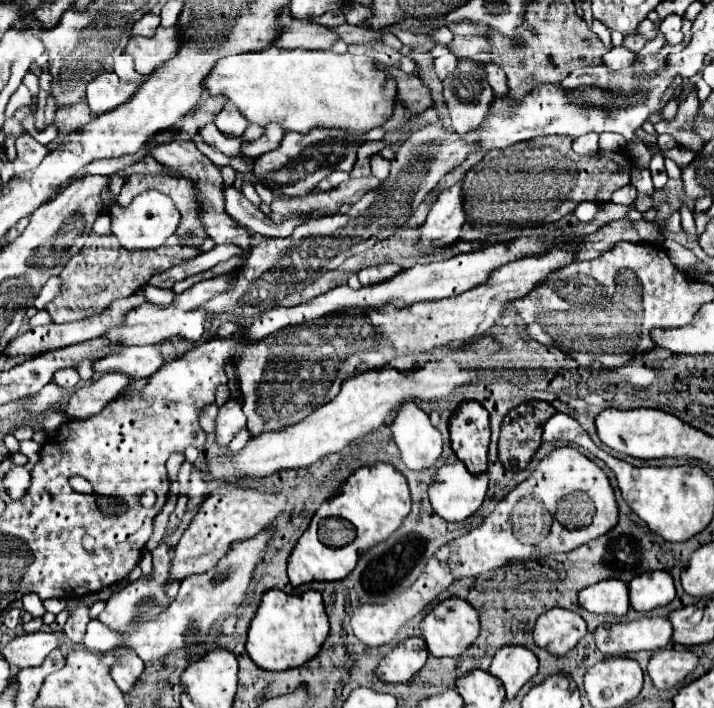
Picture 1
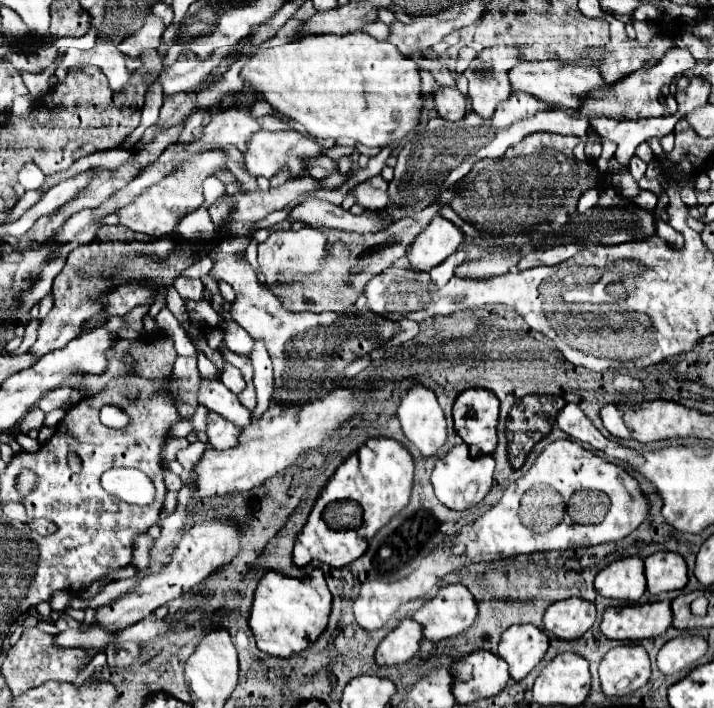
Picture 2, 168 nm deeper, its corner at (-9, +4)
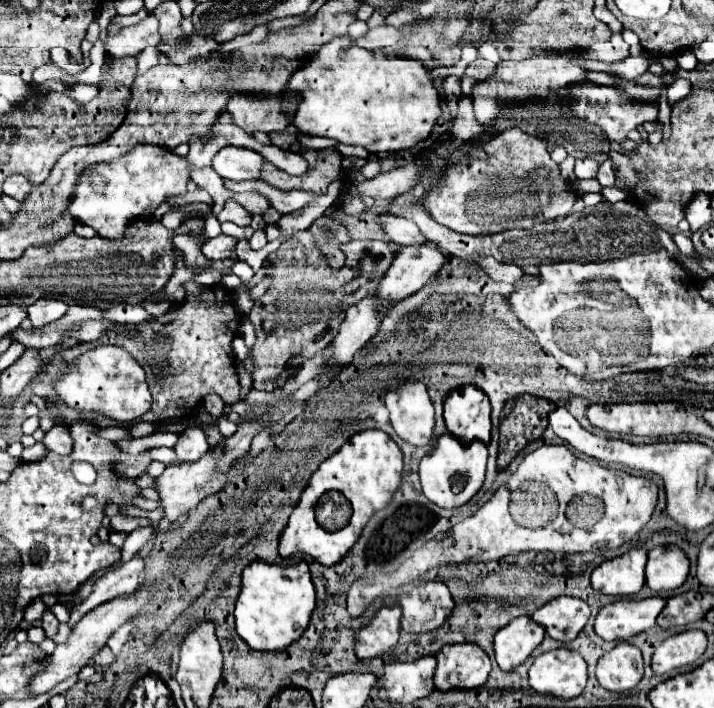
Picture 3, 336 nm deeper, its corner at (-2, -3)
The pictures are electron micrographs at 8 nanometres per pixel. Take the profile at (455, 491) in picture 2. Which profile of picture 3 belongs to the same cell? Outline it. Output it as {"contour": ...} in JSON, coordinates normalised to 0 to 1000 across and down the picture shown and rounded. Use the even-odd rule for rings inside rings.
{"contour":[[[618,613],[604,641],[598,641],[587,655],[587,675],[590,675],[592,698],[618,718],[648,715],[676,686],[679,655],[682,655],[682,630],[676,624],[660,624],[660,630],[648,630],[634,613]],[[637,675],[651,675],[651,681],[640,689],[634,686]]]}

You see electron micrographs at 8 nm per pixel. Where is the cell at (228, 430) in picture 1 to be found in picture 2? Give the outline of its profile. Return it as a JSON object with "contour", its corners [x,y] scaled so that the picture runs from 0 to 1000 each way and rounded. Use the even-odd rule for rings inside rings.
{"contour":[[[294,583],[291,589],[291,626],[303,634],[322,634],[328,629],[333,629],[333,609],[339,603],[322,597],[319,592],[314,592],[305,583]]]}

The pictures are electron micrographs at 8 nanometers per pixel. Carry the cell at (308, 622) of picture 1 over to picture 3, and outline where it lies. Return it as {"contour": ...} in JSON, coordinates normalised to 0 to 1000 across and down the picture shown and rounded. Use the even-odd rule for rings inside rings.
{"contour":[[[357,791],[338,811],[338,836],[329,856],[332,895],[354,918],[396,918],[416,904],[441,859],[441,831],[433,814],[430,794],[413,799],[385,799]]]}

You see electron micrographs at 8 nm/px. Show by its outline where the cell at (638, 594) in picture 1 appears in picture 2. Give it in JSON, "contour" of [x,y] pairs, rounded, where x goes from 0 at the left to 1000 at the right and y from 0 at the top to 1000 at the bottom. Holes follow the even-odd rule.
{"contour":[[[916,781],[902,790],[905,826],[913,840],[955,832],[964,823],[961,795],[950,781]]]}

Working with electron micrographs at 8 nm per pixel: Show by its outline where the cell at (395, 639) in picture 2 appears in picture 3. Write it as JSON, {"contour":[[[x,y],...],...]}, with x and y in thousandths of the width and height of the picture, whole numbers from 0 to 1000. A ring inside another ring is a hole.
{"contour":[[[559,853],[534,856],[503,895],[497,895],[497,924],[503,932],[520,932],[550,915],[559,907],[559,876]]]}

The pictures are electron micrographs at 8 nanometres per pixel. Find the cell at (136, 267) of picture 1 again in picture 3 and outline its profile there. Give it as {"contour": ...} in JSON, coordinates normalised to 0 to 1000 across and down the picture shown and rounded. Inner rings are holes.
{"contour":[[[46,494],[35,497],[18,517],[13,517],[1,528],[1,559],[13,568],[21,568],[21,562],[29,556],[29,551],[41,540],[46,540],[46,534],[55,528],[55,523],[57,523],[55,503]]]}

